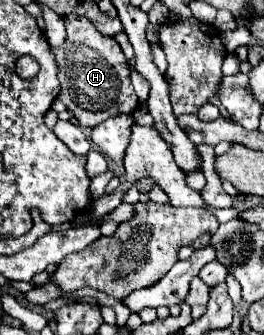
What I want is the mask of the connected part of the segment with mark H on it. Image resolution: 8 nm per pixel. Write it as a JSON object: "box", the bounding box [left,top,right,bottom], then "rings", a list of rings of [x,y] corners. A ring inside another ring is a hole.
{"box":[52,16,138,128],"rings":[[[64,16],[64,24],[68,32],[66,42],[58,48],[52,48],[60,80],[58,100],[84,128],[94,128],[102,120],[118,114],[132,114],[138,108],[138,96],[130,84],[128,60],[118,42],[100,34],[94,24],[82,16]]]}

